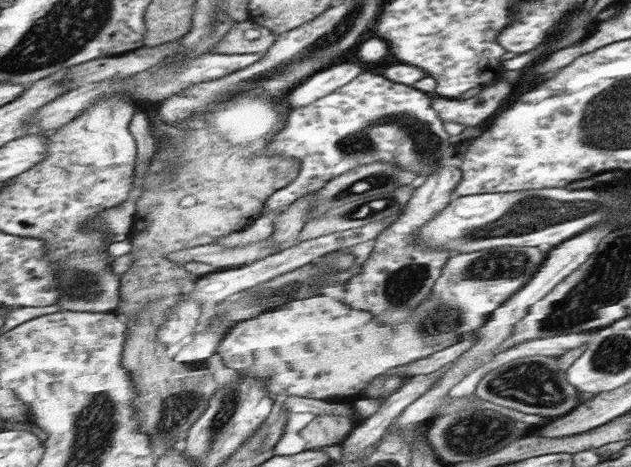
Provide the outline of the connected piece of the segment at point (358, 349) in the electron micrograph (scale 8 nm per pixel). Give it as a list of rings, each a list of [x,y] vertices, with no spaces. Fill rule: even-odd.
[[[497,247],[489,251],[453,254],[449,261],[445,262],[441,277],[434,282],[431,296],[413,310],[414,318],[408,324],[403,322],[381,324],[379,320],[373,320],[371,312],[353,310],[347,304],[329,296],[311,296],[293,300],[258,317],[241,322],[237,328],[234,327],[229,336],[226,336],[227,340],[219,344],[221,348],[219,352],[225,356],[225,362],[219,361],[227,367],[236,368],[245,376],[263,378],[267,388],[276,397],[295,395],[317,400],[333,400],[329,396],[355,394],[389,368],[403,366],[443,350],[457,343],[464,333],[483,326],[491,316],[491,312],[499,308],[505,300],[513,300],[515,294],[521,294],[521,290],[525,294],[525,286],[533,282],[533,278],[539,274],[547,258],[549,254],[545,254],[545,250],[533,247]]]

